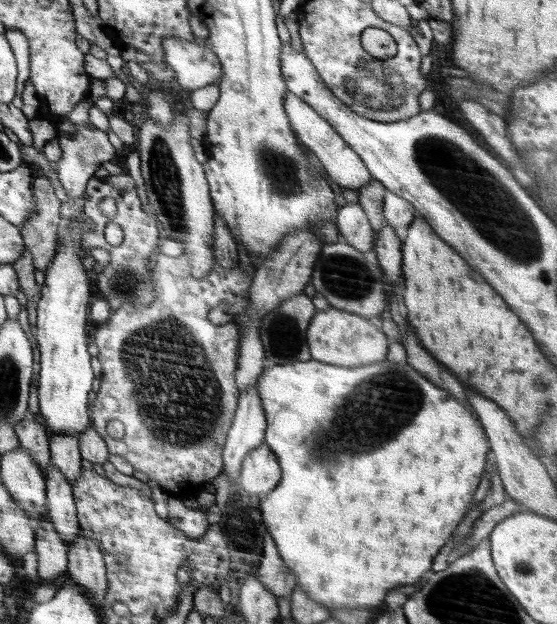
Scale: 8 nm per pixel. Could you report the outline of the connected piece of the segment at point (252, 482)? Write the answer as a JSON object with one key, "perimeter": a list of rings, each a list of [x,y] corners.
{"perimeter":[[[266,442],[250,450],[242,465],[238,486],[249,494],[269,493],[277,488],[281,480],[281,463],[277,454]]]}

